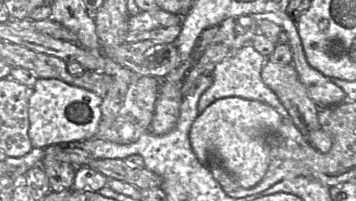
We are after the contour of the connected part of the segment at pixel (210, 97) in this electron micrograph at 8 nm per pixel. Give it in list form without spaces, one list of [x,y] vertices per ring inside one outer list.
[[[246,44],[235,56],[218,63],[212,73],[211,85],[199,98],[197,104],[199,114],[210,104],[220,98],[241,97],[266,103],[275,108],[284,119],[291,119],[277,95],[263,82],[261,78],[261,70],[268,60],[269,57],[261,55],[250,44]]]

